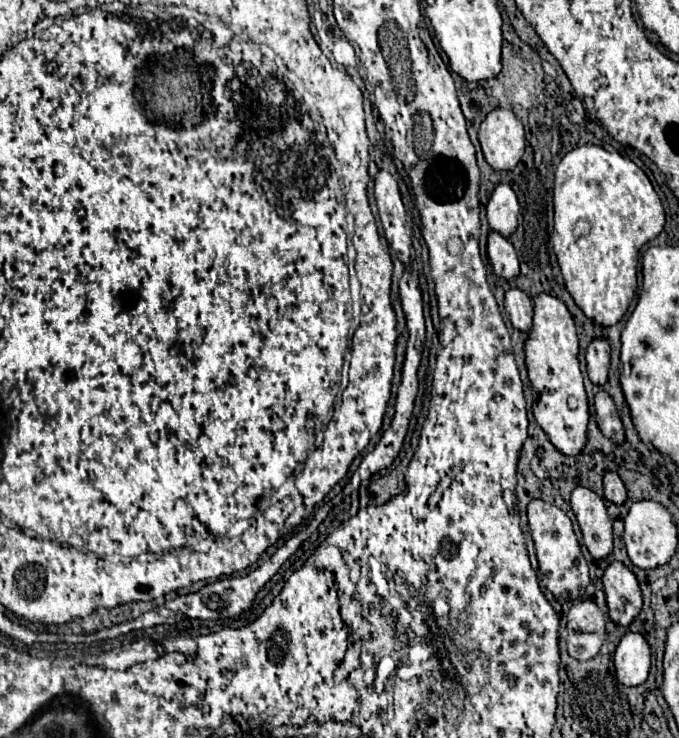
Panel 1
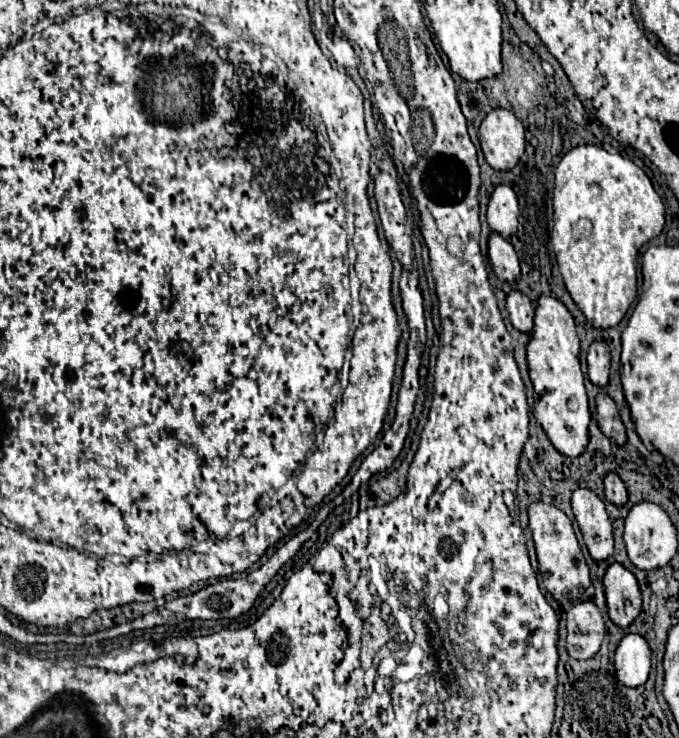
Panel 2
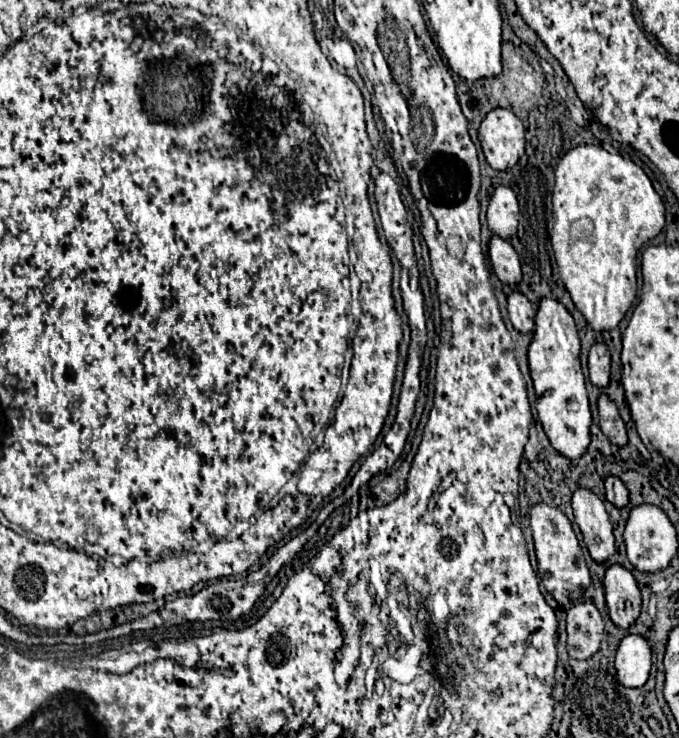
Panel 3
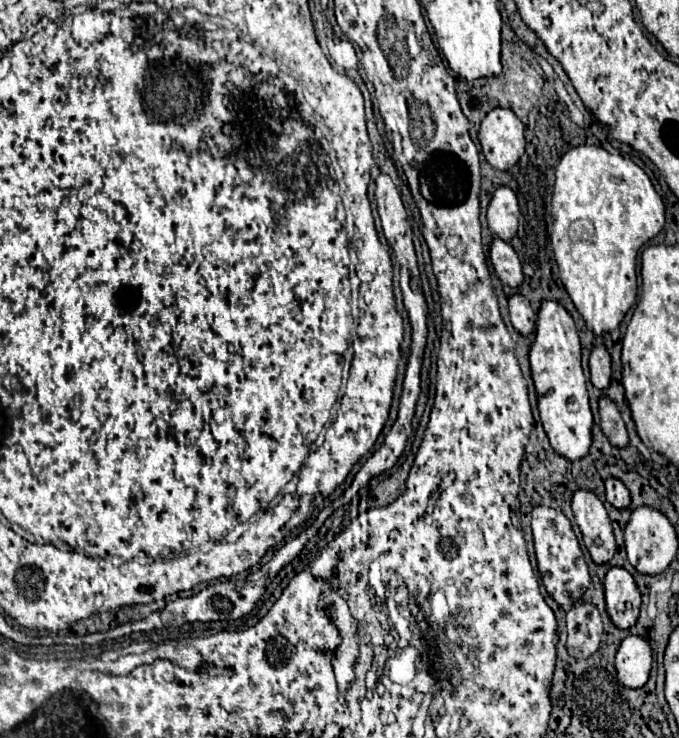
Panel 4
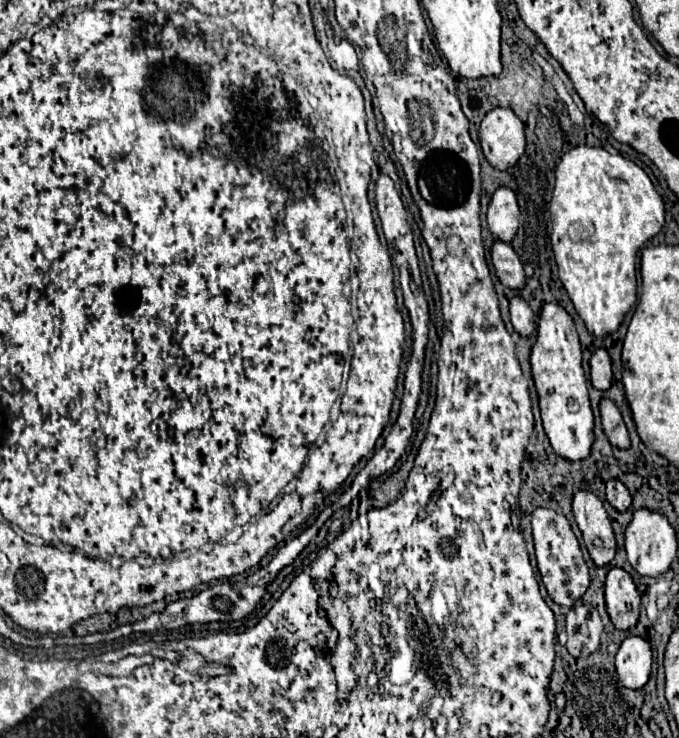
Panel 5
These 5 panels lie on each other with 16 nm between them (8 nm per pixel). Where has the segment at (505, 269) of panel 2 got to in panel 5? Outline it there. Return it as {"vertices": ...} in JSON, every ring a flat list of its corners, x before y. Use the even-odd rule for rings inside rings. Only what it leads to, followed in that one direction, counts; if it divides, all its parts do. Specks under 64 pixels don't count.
{"vertices":[[494,240,492,244,492,264,496,270,496,276,500,282,508,288,522,288,524,286,524,270,520,264,520,258,512,250,508,242]]}

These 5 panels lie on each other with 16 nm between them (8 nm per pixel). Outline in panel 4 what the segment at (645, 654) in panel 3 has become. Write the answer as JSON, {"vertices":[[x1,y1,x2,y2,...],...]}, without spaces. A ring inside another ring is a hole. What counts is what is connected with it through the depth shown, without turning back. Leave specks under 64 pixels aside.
{"vertices":[[626,636,616,652,618,682,626,688,642,688,650,676,652,650,642,636]]}

